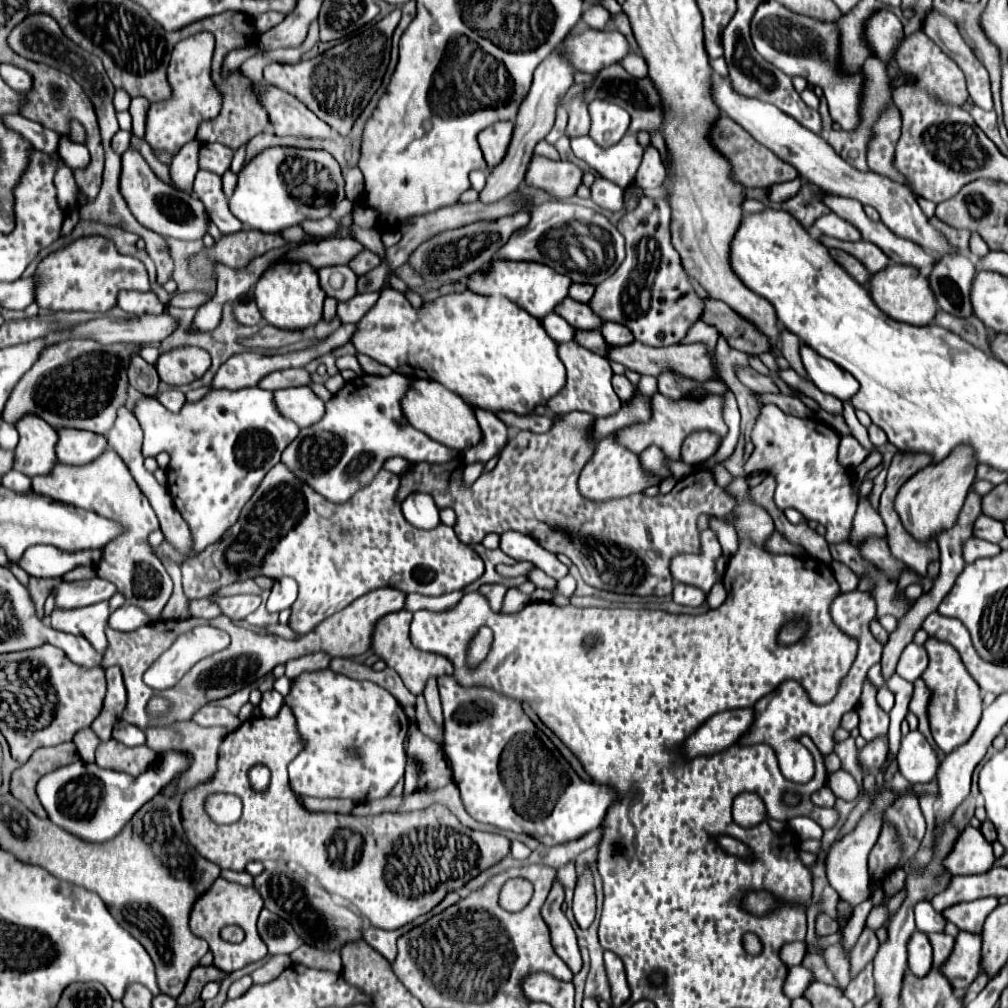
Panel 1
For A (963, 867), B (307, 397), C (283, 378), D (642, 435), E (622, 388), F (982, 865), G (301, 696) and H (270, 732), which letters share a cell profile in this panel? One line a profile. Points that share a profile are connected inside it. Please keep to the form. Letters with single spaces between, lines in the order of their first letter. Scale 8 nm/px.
A F
B
C
D
E
G
H

